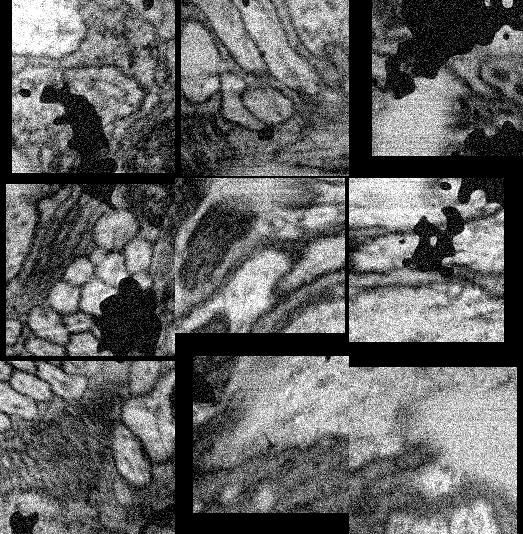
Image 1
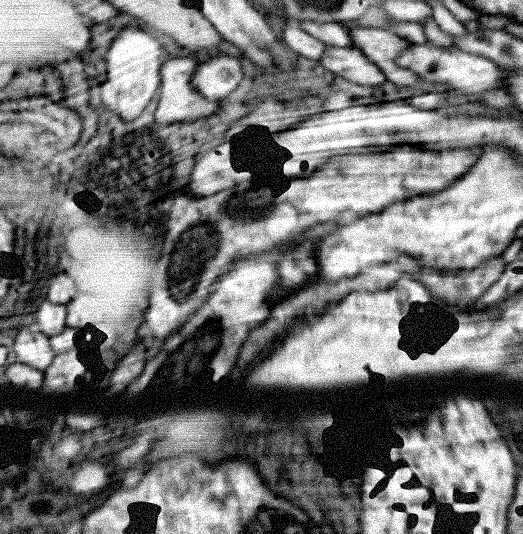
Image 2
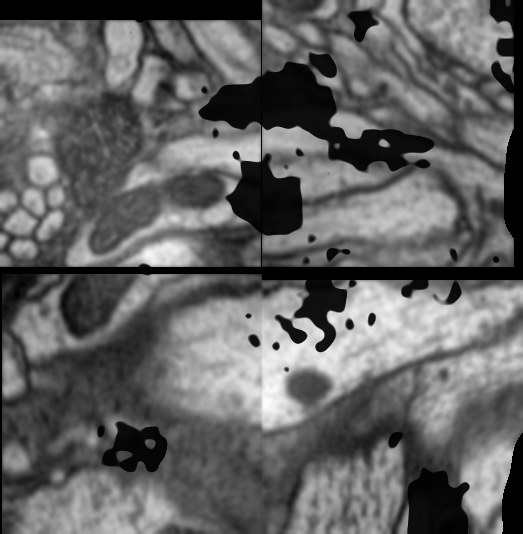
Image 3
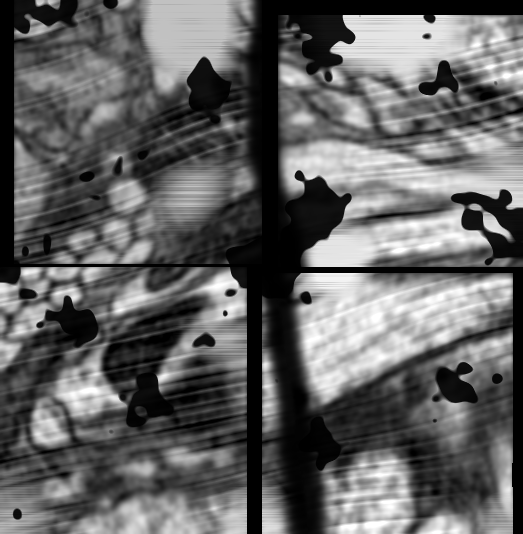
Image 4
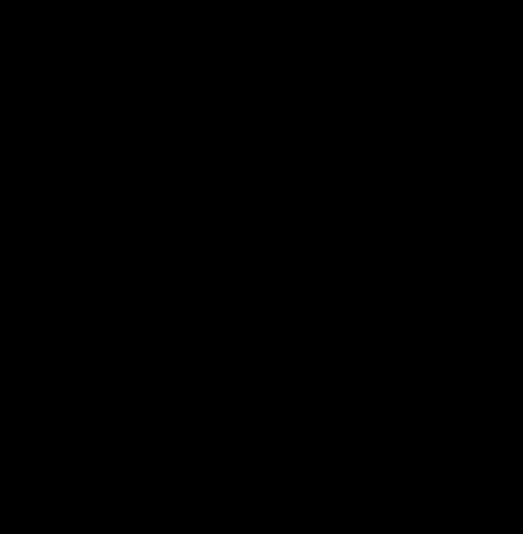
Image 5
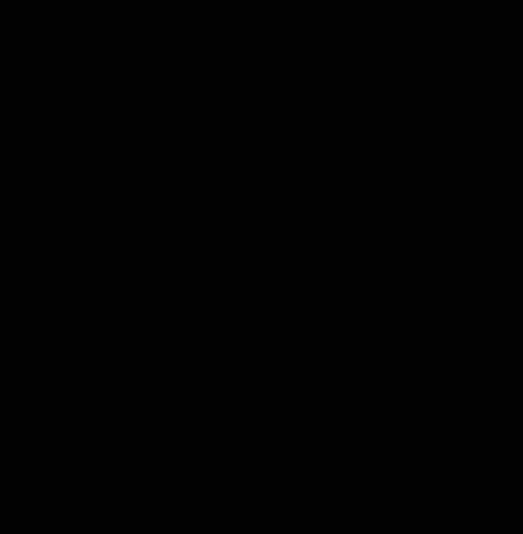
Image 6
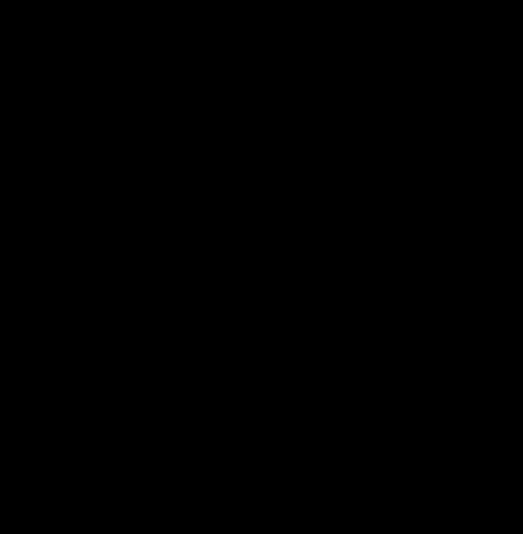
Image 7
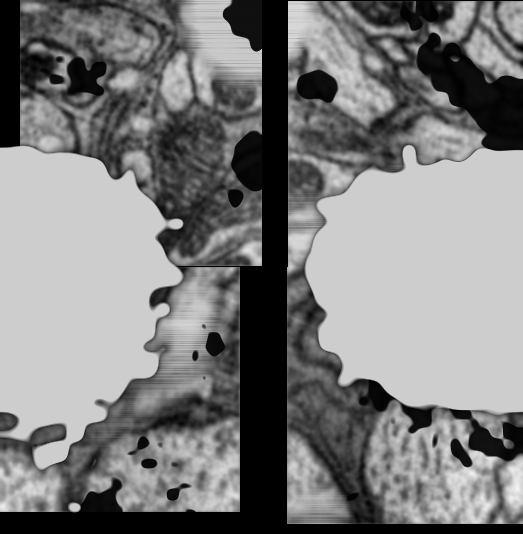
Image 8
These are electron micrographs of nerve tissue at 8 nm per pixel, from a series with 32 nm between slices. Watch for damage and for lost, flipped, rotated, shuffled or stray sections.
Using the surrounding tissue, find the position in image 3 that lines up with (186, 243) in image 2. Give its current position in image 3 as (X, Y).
(126, 204)

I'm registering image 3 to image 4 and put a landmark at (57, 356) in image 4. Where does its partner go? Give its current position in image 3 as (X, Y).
(20, 293)

